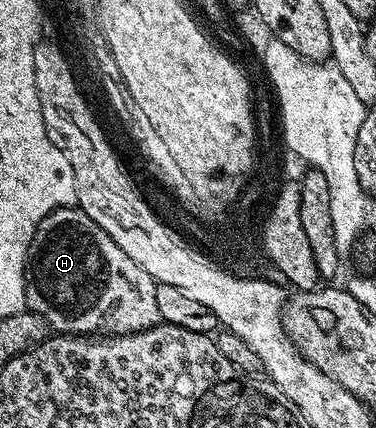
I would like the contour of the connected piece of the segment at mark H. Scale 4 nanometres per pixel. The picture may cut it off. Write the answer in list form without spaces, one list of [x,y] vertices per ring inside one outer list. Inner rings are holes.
[[[59,206],[38,224],[24,267],[24,300],[27,309],[42,316],[53,331],[77,336],[115,336],[148,330],[161,323],[154,296],[157,282],[150,277],[86,212],[76,206]]]

